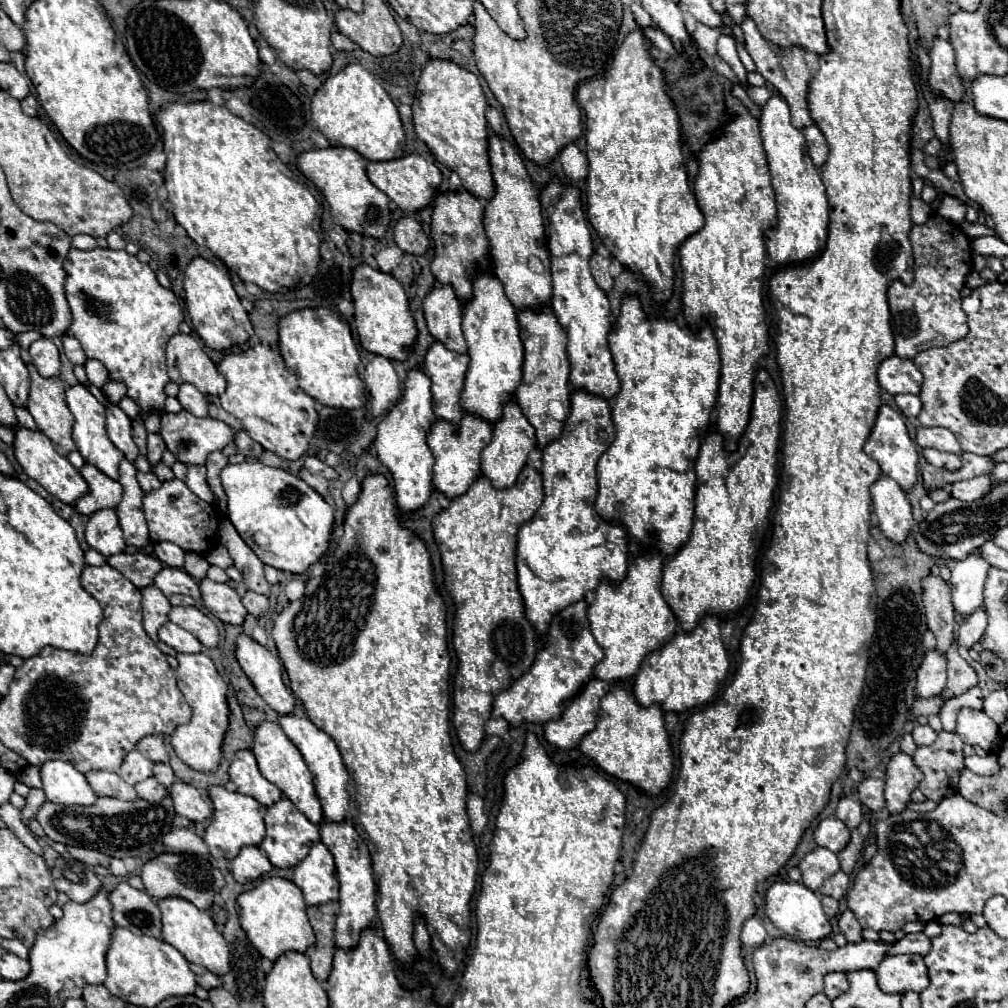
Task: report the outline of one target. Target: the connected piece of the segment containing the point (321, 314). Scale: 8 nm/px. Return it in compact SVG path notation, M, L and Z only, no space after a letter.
M328 308L294 310L278 324L280 354L298 378L300 388L332 408L360 408L366 404L366 386L360 380L360 354L352 340L350 326L344 318L334 316Z

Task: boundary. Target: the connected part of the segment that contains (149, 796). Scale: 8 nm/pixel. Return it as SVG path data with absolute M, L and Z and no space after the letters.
M146 778L146 780L138 782L134 788L136 788L136 792L138 792L140 798L144 798L144 800L148 800L152 804L162 802L166 798L166 794L168 794L166 788L156 778Z

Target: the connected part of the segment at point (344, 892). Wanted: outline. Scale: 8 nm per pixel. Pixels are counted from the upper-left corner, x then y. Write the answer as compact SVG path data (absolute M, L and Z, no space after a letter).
M350 820L322 822L320 836L322 836L322 842L328 846L328 850L334 856L336 874L338 874L338 882L340 882L340 912L336 916L336 946L352 948L358 944L362 928L376 924L376 904L374 904L376 902L376 884L374 884L374 876L372 876L370 852Z

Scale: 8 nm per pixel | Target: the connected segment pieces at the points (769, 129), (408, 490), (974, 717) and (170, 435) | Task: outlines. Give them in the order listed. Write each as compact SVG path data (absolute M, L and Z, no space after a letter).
M772 96L760 114L760 132L776 194L776 226L764 232L766 250L778 266L802 262L820 254L828 236L828 200L818 168L812 164L804 134L792 126L790 108L780 96Z
M422 368L408 370L402 398L392 406L392 410L378 424L378 432L376 432L376 440L374 440L374 448L376 448L378 458L392 472L396 502L406 512L418 510L422 504L426 504L426 500L432 492L434 456L428 448L426 436L430 432L430 426L436 422L436 416L432 410L430 386L432 386L432 380L428 378L428 374L424 374Z
M962 708L958 712L956 732L964 744L980 744L988 752L994 748L994 742L998 738L998 724L982 710Z
M182 410L176 416L178 416L178 420L172 422L172 424L166 424L168 418L172 418L172 414L164 416L162 428L160 428L160 436L164 438L166 448L176 456L176 460L182 462L182 464L186 464L186 466L204 464L206 456L210 452L222 450L226 444L230 444L234 440L234 430L228 424L220 422L220 420L214 420L214 418L196 418L190 412L186 412L186 410Z

